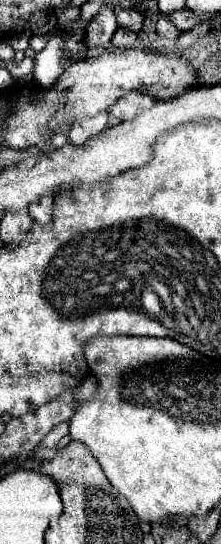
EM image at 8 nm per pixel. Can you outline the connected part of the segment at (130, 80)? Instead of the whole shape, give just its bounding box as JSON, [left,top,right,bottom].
[49,49,195,131]

